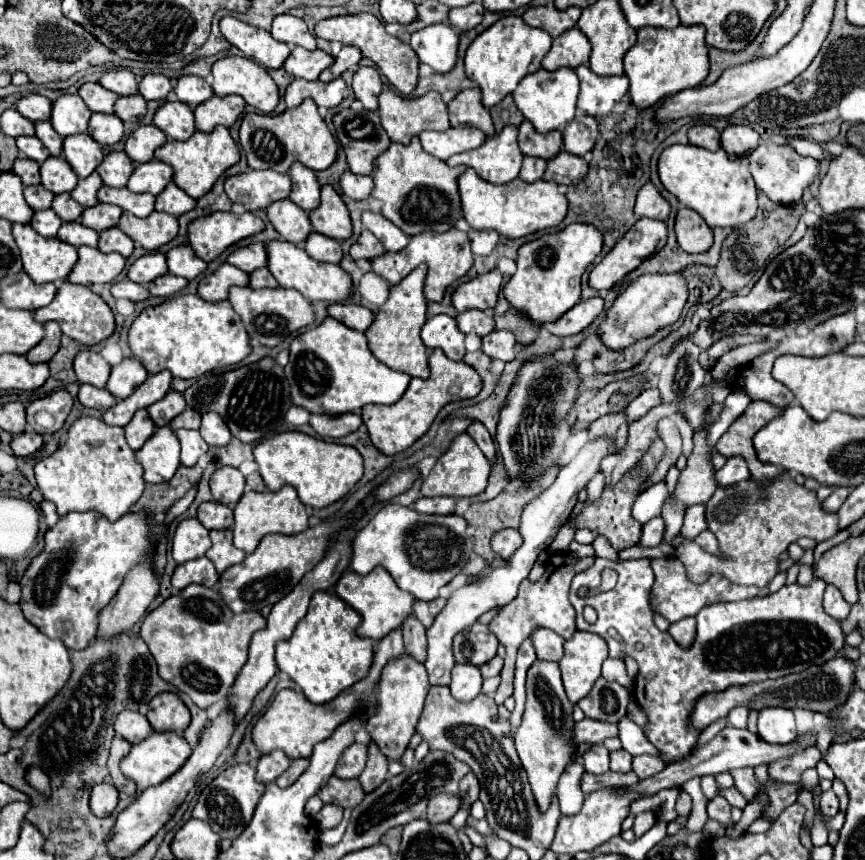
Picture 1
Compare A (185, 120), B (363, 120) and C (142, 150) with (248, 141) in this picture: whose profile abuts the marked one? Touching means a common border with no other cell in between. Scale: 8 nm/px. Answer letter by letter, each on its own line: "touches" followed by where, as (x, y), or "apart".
A: apart
B: touches (335, 138)
C: apart

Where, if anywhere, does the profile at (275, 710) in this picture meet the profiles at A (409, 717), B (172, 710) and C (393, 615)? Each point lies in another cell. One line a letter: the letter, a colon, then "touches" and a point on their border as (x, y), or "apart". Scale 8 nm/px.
A: touches (379, 682)
B: apart
C: touches (387, 635)

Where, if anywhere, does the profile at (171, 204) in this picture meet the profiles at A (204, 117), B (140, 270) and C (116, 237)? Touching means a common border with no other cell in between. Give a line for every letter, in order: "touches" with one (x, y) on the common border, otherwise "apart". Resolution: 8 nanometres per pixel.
A: apart
B: apart
C: apart

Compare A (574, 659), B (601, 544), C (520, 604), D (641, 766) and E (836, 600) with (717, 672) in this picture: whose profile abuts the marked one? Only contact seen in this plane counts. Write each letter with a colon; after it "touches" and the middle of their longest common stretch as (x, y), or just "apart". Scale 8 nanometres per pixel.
A: touches (600, 638)
B: touches (607, 559)
C: touches (570, 585)
D: touches (661, 759)
E: touches (823, 606)

